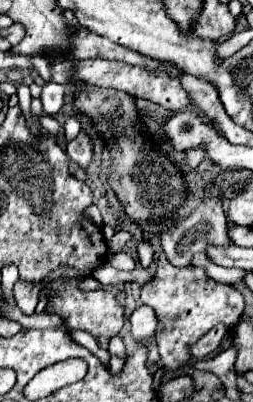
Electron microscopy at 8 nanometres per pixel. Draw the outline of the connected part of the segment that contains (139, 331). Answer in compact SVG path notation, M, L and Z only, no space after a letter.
M139 305L133 313L131 313L131 331L135 335L137 341L143 339L151 339L157 331L157 315L151 307L147 305Z

